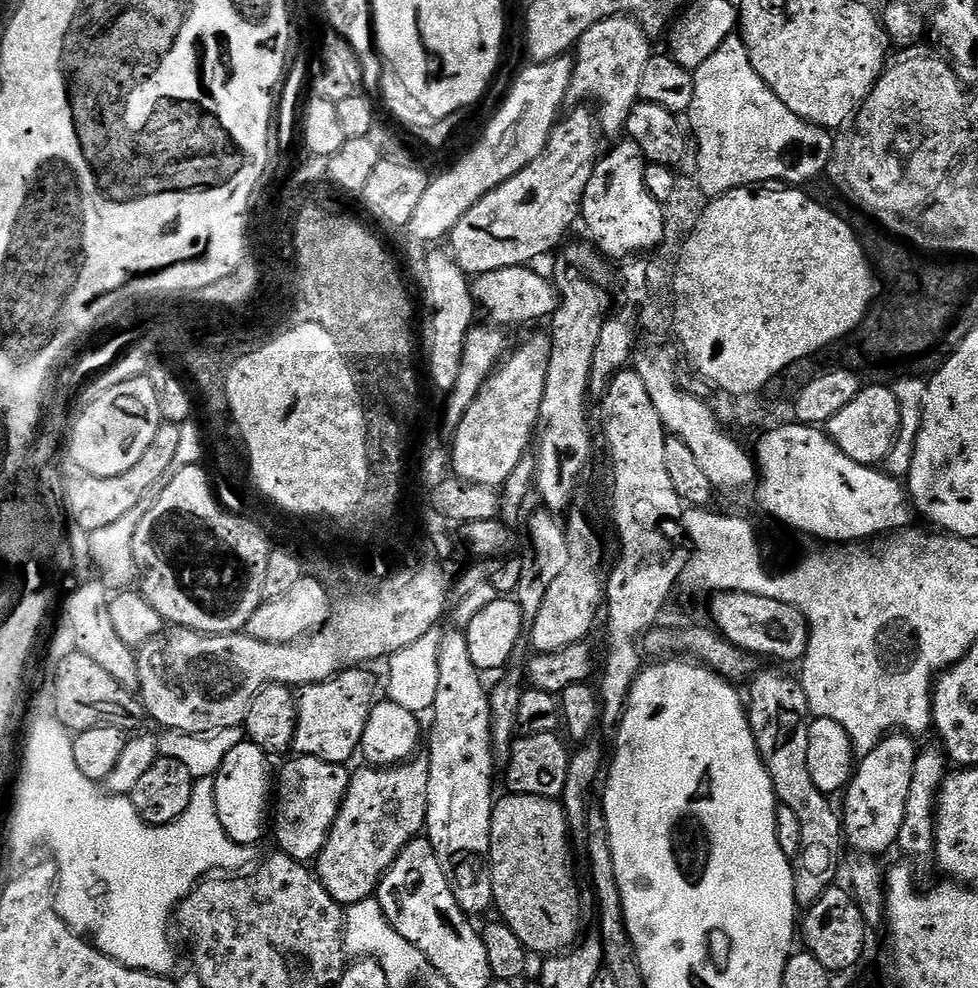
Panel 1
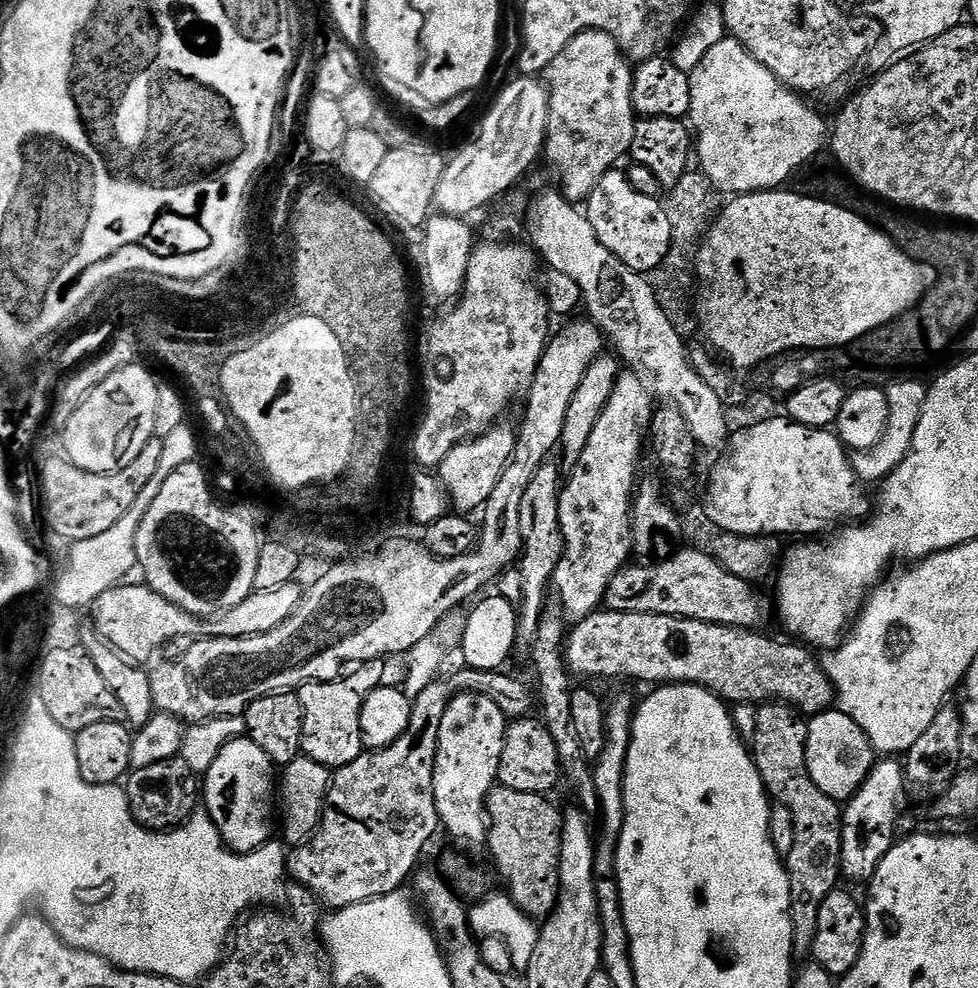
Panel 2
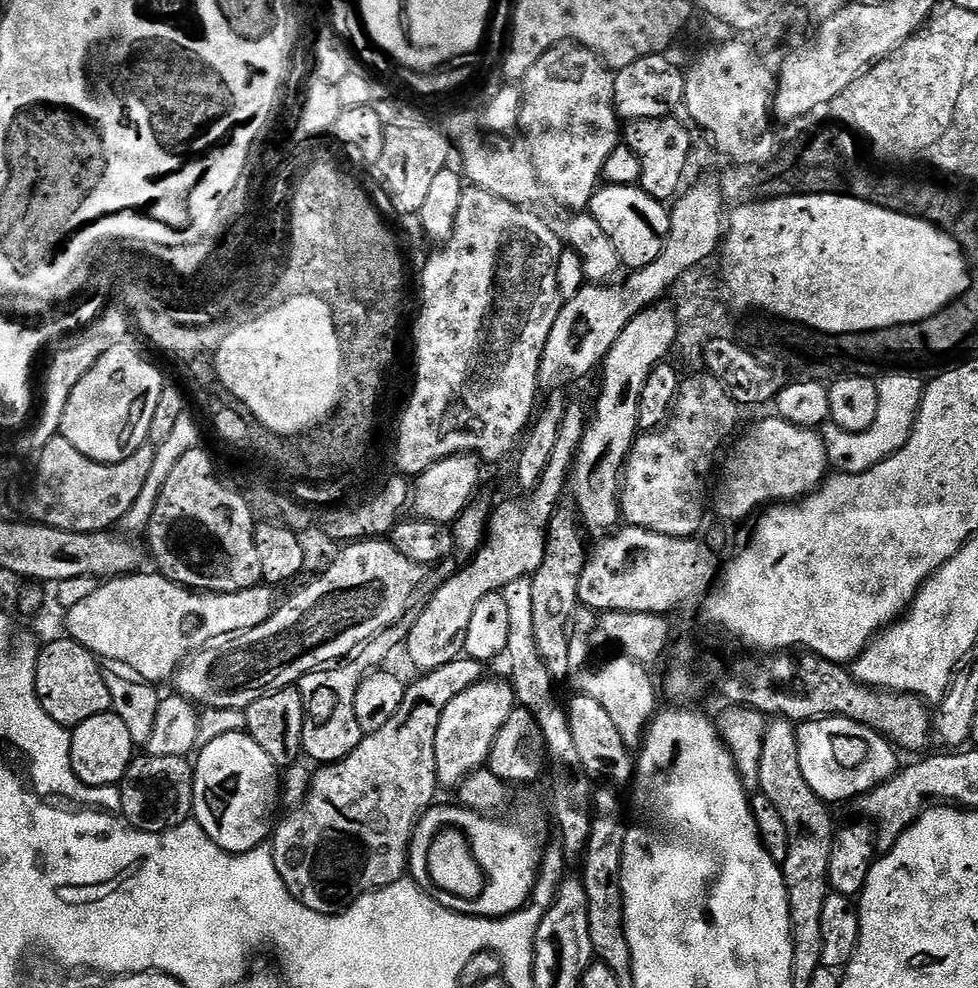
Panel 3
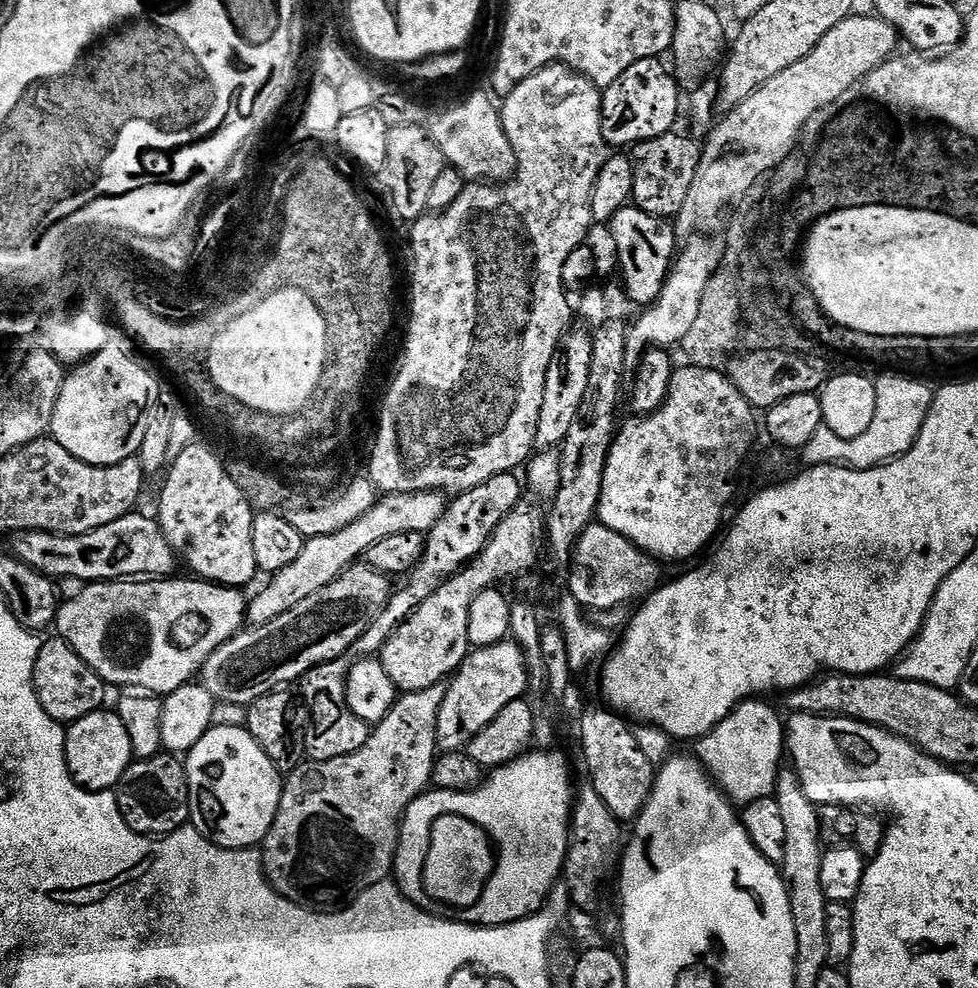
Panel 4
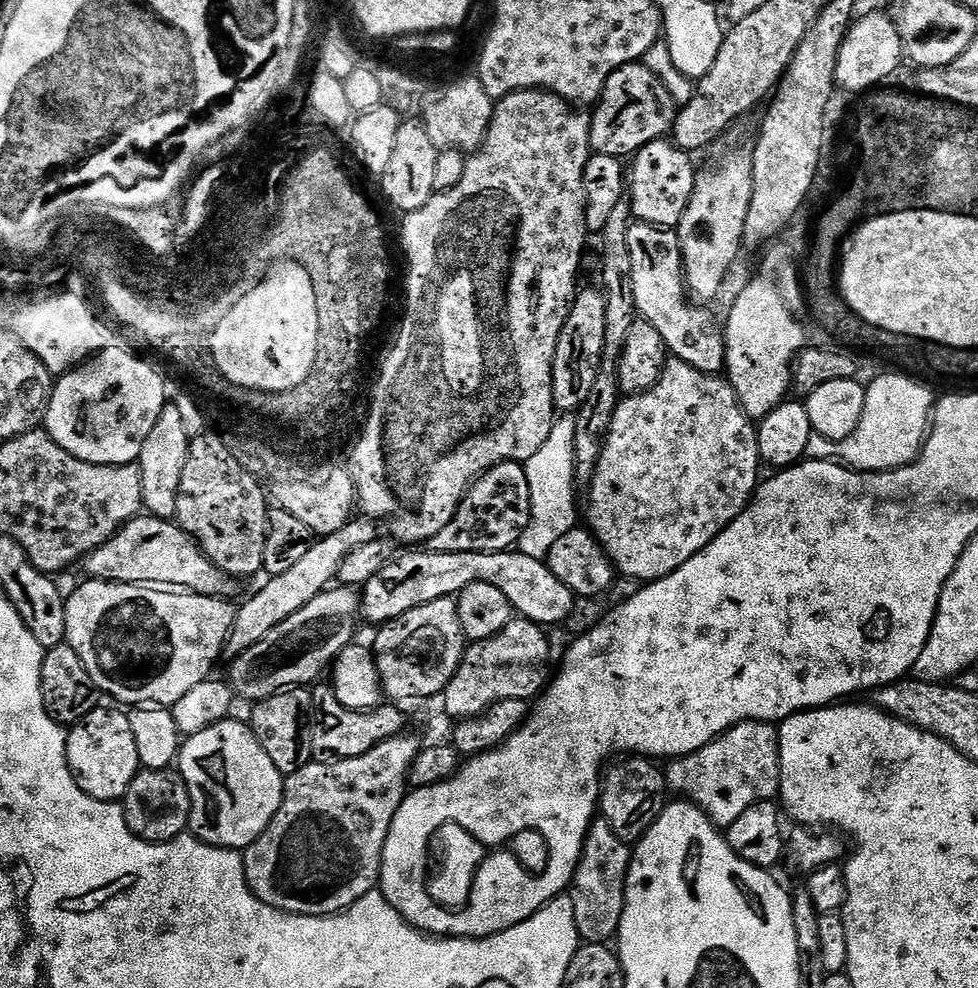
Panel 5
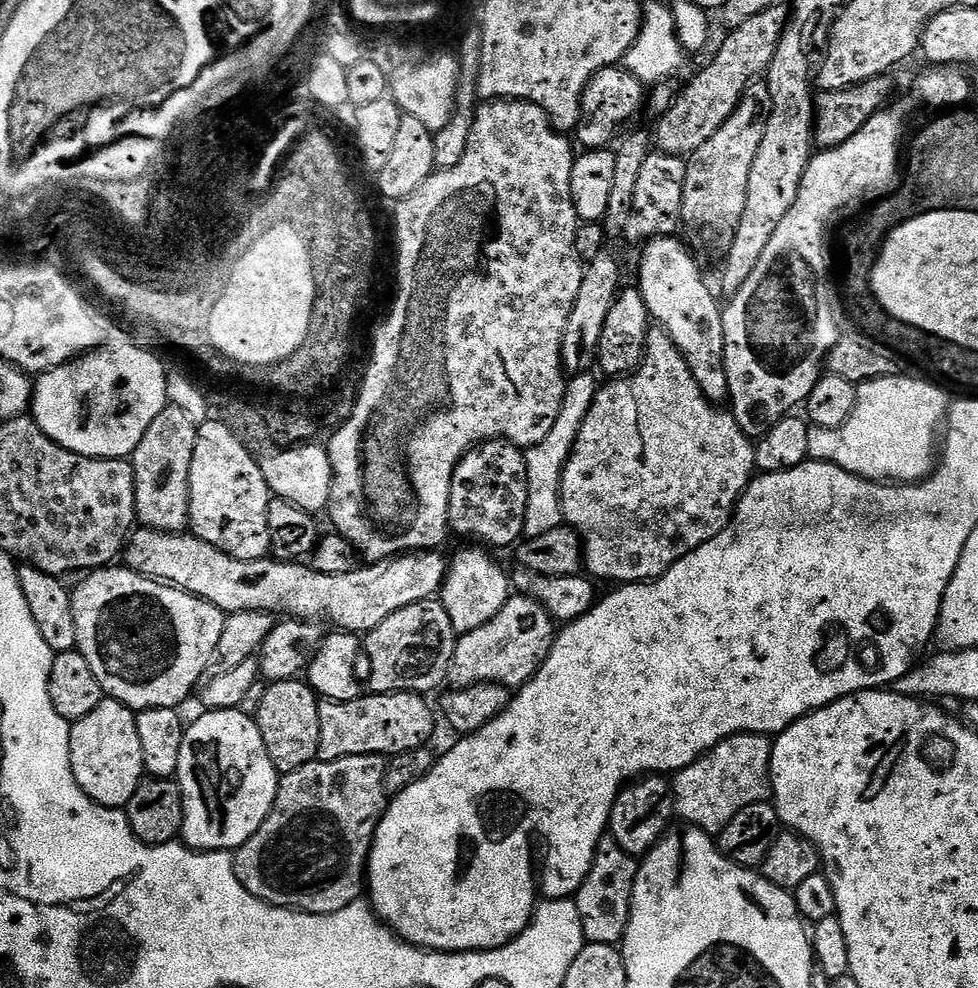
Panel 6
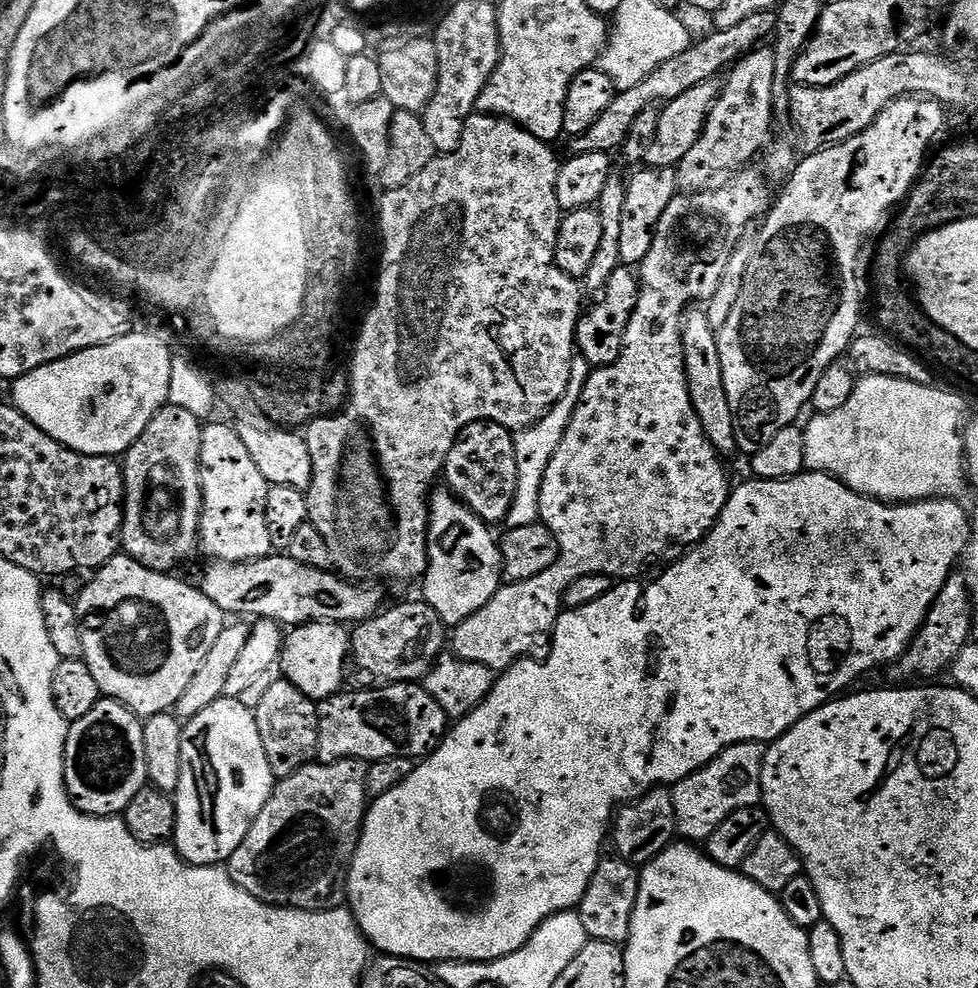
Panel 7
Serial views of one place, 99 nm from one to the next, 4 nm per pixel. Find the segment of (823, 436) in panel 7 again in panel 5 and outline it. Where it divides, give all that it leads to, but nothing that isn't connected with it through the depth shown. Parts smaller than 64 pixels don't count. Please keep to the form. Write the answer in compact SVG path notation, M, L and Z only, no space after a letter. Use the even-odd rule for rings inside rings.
M896 370L888 371L892 372L878 377L872 385L869 383L865 387L866 410L862 410L862 422L858 422L858 430L839 443L813 434L808 443L808 456L811 459L831 460L839 457L847 467L862 472L888 472L903 464L911 464L920 455L930 431L934 395L924 385L927 383Z

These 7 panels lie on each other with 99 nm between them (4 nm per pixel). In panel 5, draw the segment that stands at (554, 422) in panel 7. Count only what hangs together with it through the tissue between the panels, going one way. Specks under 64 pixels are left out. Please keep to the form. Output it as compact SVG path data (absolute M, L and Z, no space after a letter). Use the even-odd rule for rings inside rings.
M561 415L553 423L552 429L550 430L550 438L546 438L546 442L542 442L541 448L538 449L538 454L534 454L534 458L523 461L522 465L525 470L526 479L530 484L530 518L525 532L521 534L518 550L522 554L530 554L530 558L547 561L554 542L558 542L558 538L562 538L562 534L566 534L572 528L577 527L576 487L578 487L578 481L576 478L576 455L574 454L575 425L575 415Z

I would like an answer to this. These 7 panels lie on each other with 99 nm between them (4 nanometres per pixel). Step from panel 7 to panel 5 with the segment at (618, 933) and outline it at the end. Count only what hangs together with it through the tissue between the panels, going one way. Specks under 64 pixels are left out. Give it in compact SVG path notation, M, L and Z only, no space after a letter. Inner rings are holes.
M602 818L593 820L584 839L584 849L580 855L570 889L570 895L574 902L574 922L578 922L578 934L581 941L589 944L608 944L617 939L622 914L626 906L626 882L630 874L631 861L632 848L622 838L618 838L618 834L614 834L610 822L606 822Z

